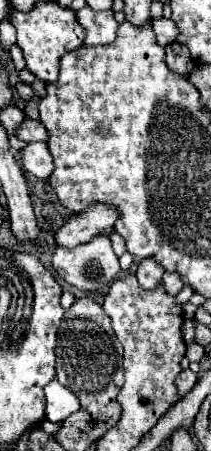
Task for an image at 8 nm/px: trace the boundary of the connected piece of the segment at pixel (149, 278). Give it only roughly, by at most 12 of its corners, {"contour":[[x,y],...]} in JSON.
{"contour":[[152,258],[140,260],[136,278],[140,286],[154,288],[164,268]]}

